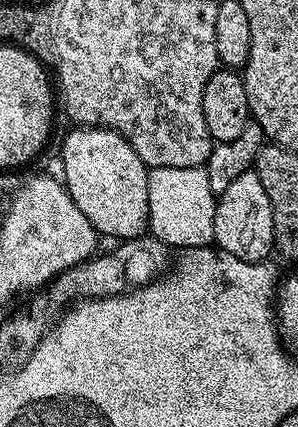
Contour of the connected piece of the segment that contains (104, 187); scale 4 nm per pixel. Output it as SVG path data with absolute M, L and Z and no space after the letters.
M76 126L63 139L61 182L69 197L85 213L100 236L112 235L115 241L140 238L148 230L149 195L147 164L137 157L133 145L108 127Z

